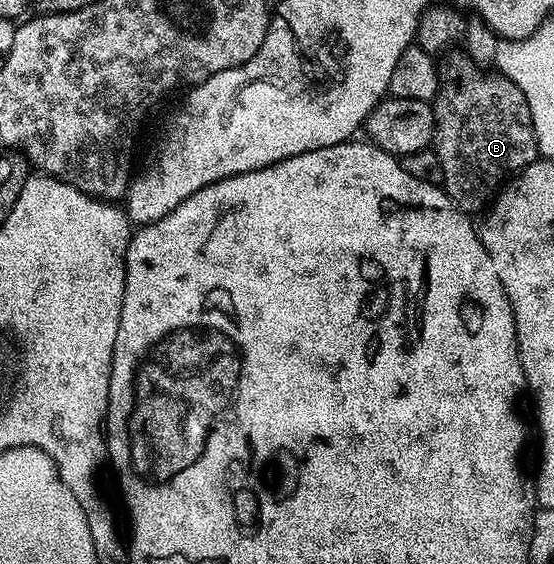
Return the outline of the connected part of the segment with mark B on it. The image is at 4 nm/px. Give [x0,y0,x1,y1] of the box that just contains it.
[431,52,538,216]

